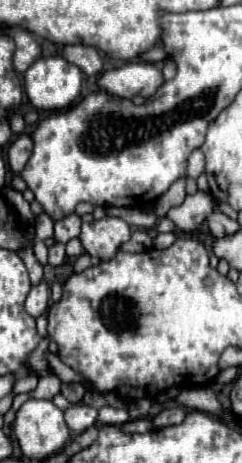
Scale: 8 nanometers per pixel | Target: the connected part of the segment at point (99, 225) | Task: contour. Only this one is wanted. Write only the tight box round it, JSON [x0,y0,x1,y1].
[79,217,131,261]

